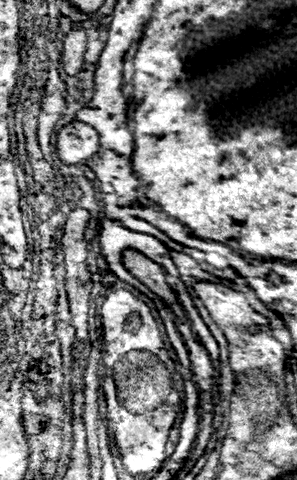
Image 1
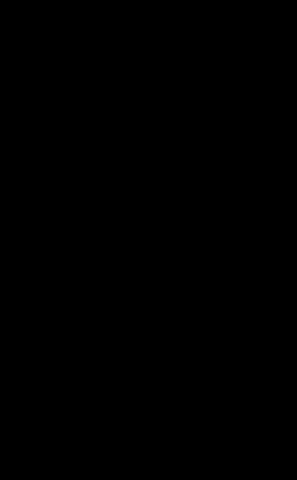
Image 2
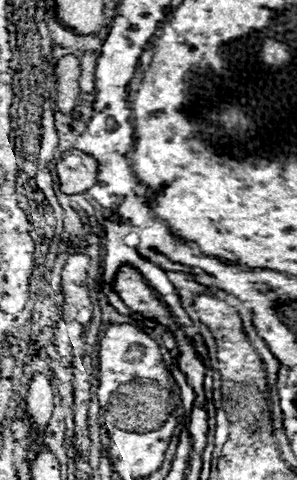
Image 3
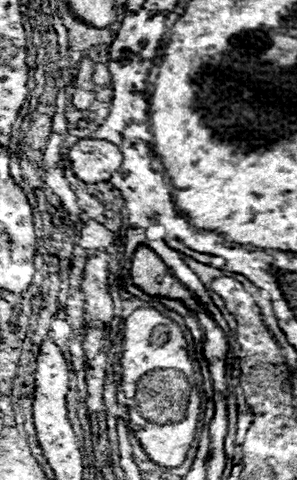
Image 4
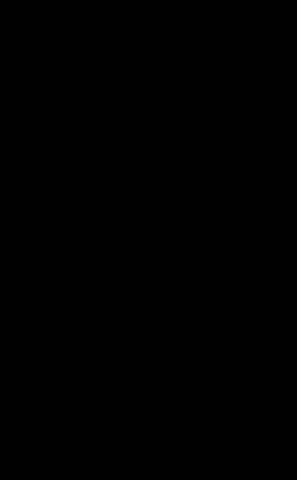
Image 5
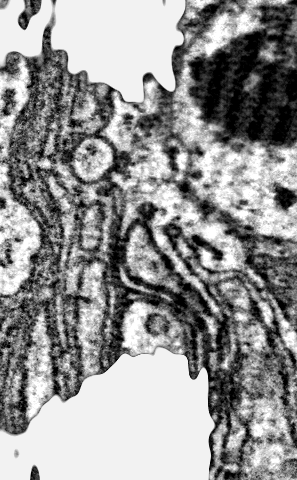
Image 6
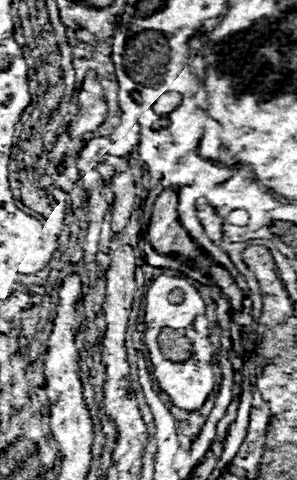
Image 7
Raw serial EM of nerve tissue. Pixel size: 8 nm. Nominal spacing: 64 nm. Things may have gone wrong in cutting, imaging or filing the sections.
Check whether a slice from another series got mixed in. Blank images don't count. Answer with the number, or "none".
none

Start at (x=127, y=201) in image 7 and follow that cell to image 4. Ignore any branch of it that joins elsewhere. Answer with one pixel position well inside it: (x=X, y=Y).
(x=95, y=235)

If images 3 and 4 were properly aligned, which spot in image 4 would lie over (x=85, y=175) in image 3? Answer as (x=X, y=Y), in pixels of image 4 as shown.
(x=105, y=165)

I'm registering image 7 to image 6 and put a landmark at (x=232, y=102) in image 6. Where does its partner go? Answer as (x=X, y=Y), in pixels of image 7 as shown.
(x=252, y=75)

